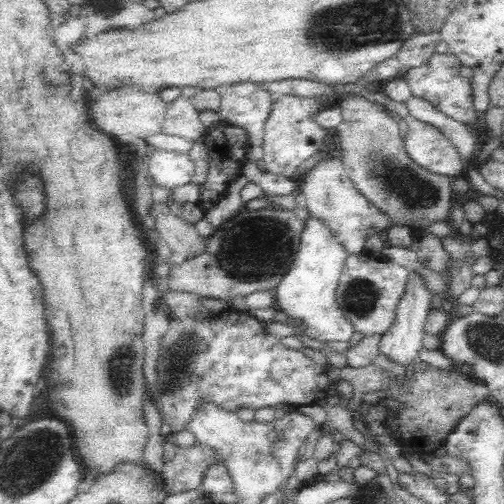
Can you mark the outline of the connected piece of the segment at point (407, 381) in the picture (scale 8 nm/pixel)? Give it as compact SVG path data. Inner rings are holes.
M432 364L424 365L421 369L414 367L412 372L411 367L407 367L406 374L390 374L384 369L384 380L386 384L382 384L378 388L378 392L384 396L381 398L384 402L382 426L386 430L390 430L389 434L394 436L397 445L402 452L404 449L410 450L412 455L433 455L436 450L447 444L448 436L456 430L461 420L466 418L472 407L480 400L489 397L489 390L486 383L480 380L474 380L472 376L465 375L464 372L457 368L451 370L437 368Z

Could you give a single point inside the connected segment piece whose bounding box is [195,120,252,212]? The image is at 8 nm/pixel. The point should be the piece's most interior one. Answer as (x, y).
(226, 144)

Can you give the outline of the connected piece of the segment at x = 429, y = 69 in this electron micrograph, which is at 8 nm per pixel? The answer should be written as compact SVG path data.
M433 52L422 64L412 66L412 68L403 69L403 76L411 88L411 94L420 96L428 100L434 109L442 112L445 116L458 122L474 120L478 115L472 107L472 87L471 81L462 77L458 71L462 66L461 62L452 53Z

